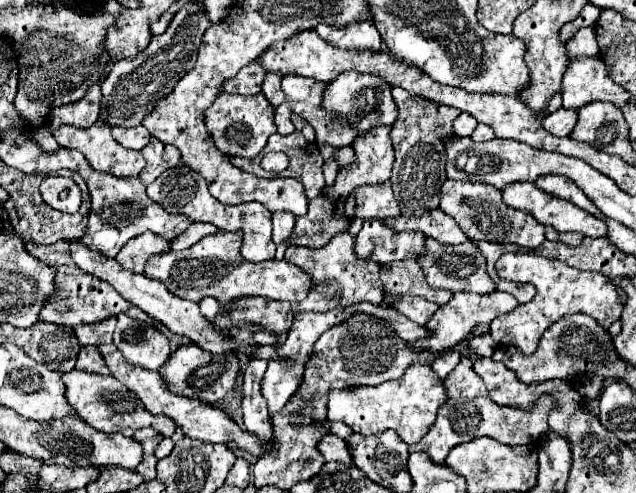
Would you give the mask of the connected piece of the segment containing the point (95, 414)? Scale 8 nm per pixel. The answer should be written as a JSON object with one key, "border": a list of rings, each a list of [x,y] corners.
{"border":[[[74,369],[66,375],[62,375],[66,383],[66,399],[76,409],[82,421],[90,423],[94,429],[104,433],[122,433],[126,437],[132,437],[142,427],[154,427],[164,437],[172,437],[176,431],[176,423],[172,419],[166,419],[162,415],[150,415],[146,407],[112,375],[96,375],[90,371]]]}

